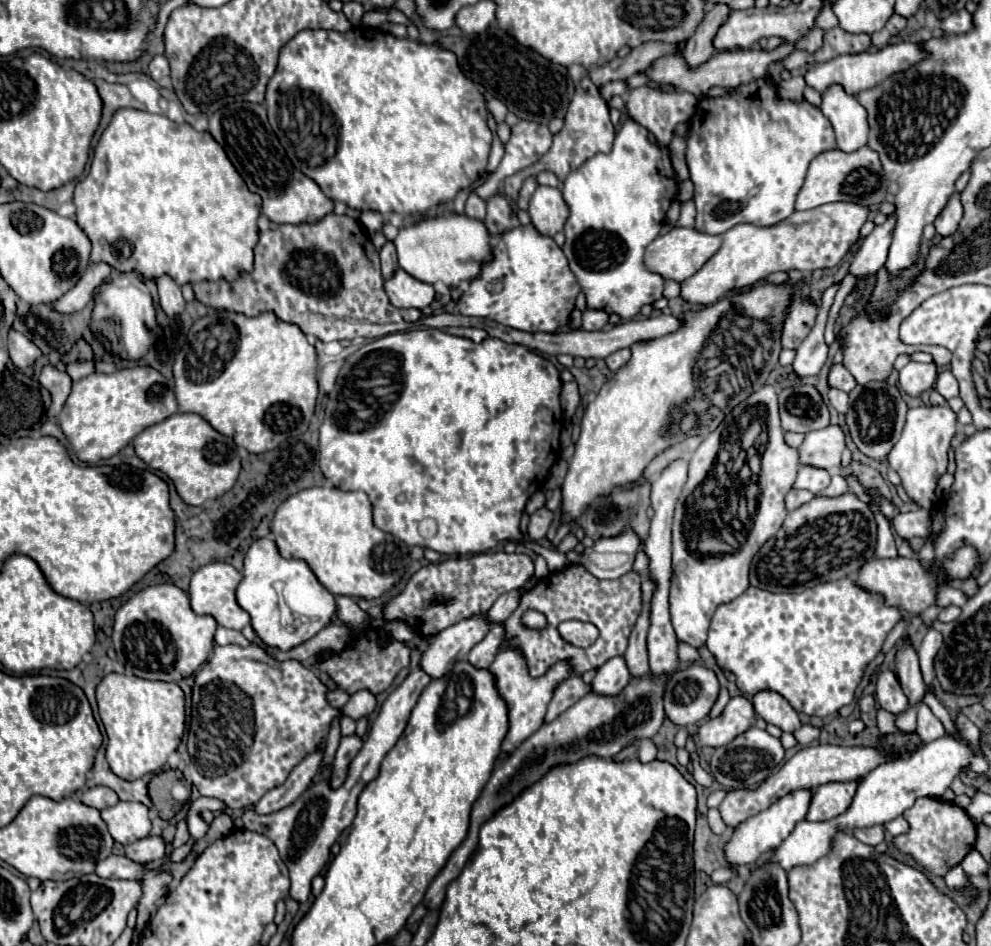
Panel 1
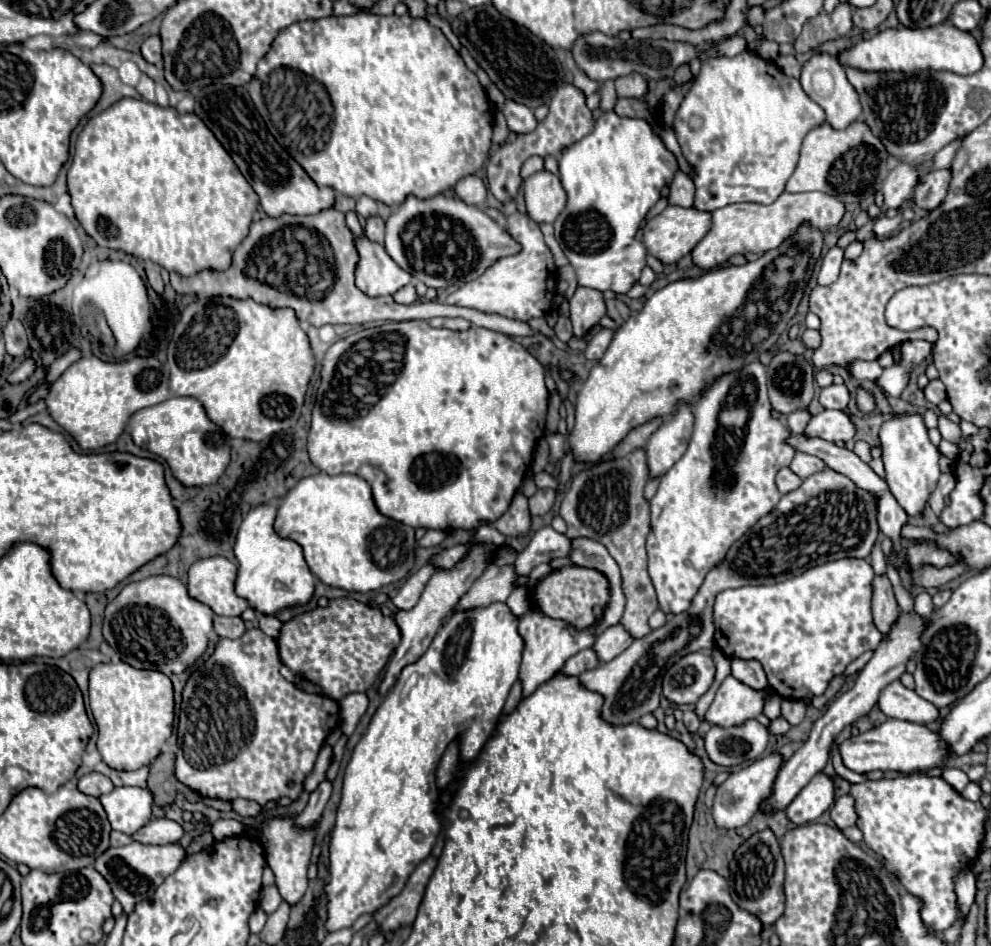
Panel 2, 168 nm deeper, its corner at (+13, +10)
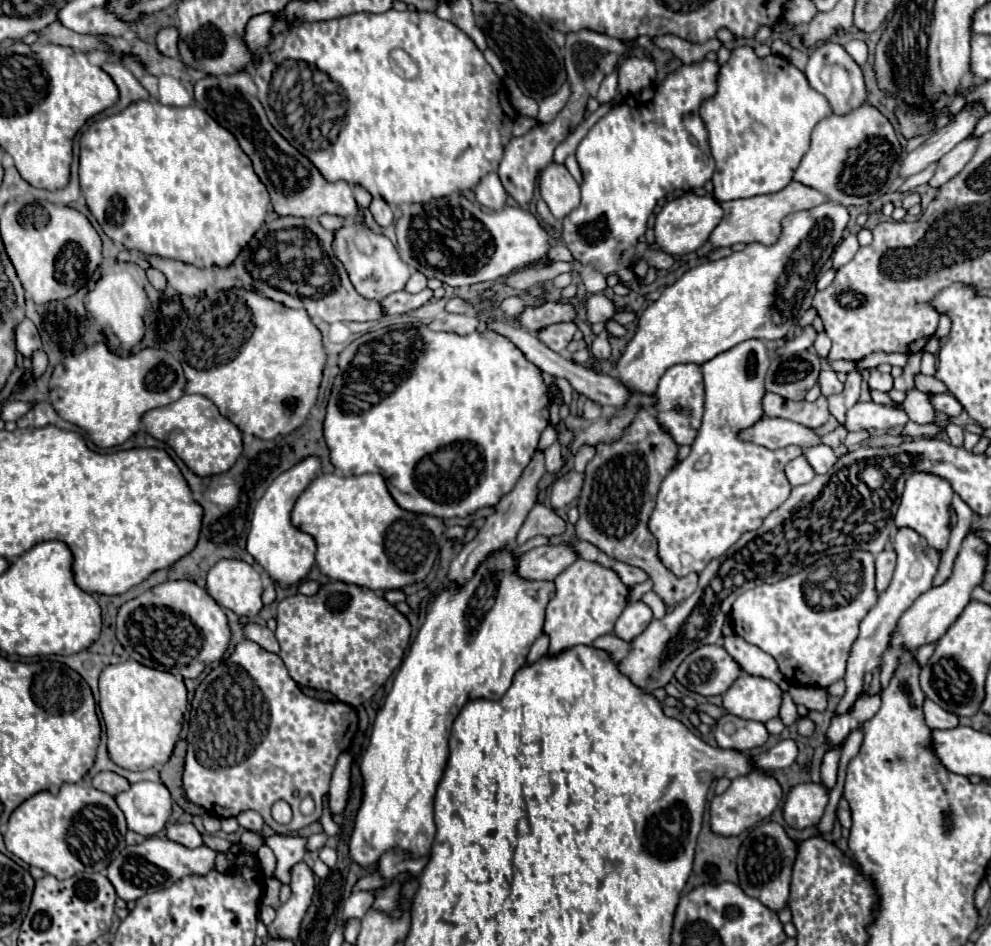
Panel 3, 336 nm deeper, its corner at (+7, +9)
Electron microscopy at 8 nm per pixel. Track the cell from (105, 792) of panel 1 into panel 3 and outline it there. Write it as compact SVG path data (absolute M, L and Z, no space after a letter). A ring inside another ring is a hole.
M100 772L100 774L94 776L92 786L106 792L106 794L110 794L110 796L116 796L116 794L128 790L130 782L122 776L118 776L118 774L114 774L114 772Z

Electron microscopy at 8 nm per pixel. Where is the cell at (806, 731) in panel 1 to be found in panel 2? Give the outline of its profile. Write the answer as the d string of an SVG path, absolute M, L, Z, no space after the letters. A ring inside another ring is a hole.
M790 699L782 701L782 717L790 725L800 725L804 721L804 715L806 715L806 703L804 701L790 701Z

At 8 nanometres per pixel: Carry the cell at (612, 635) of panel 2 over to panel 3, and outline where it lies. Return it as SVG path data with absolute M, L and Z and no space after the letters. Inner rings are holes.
M644 602L638 604L628 604L626 610L622 612L622 616L618 618L616 626L614 626L614 634L620 636L622 640L634 640L640 632L644 632L644 628L650 624L652 620L652 610L650 606L646 606Z

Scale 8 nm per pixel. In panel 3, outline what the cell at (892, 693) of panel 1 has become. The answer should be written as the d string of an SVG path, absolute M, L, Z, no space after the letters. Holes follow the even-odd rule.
M932 700L924 702L924 716L926 716L926 724L932 730L948 730L948 728L956 728L958 726L958 716L942 710Z

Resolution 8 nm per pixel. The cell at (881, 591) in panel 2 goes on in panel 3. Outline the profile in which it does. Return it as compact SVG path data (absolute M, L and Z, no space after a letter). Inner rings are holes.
M892 548L876 554L876 590L884 592L892 582L892 574L896 568L896 552Z

